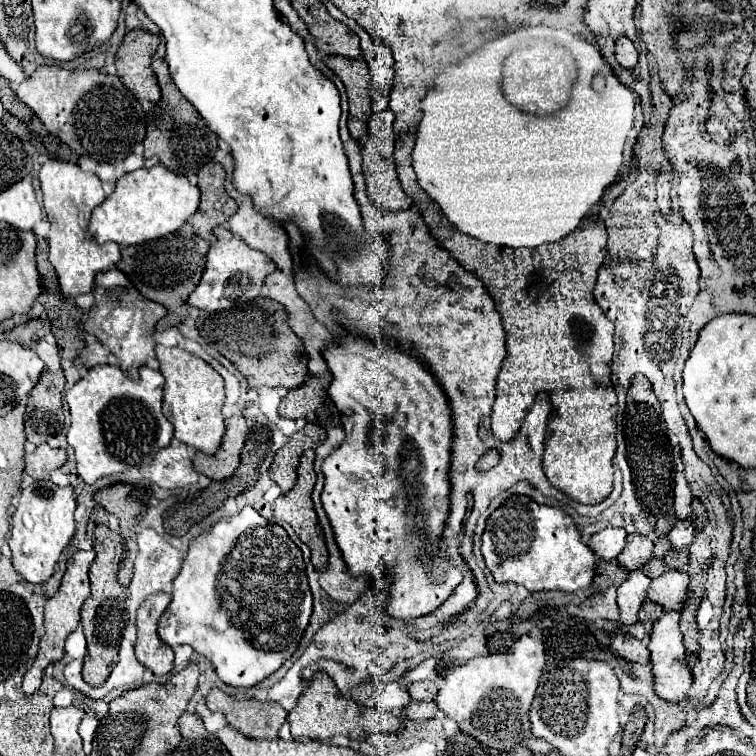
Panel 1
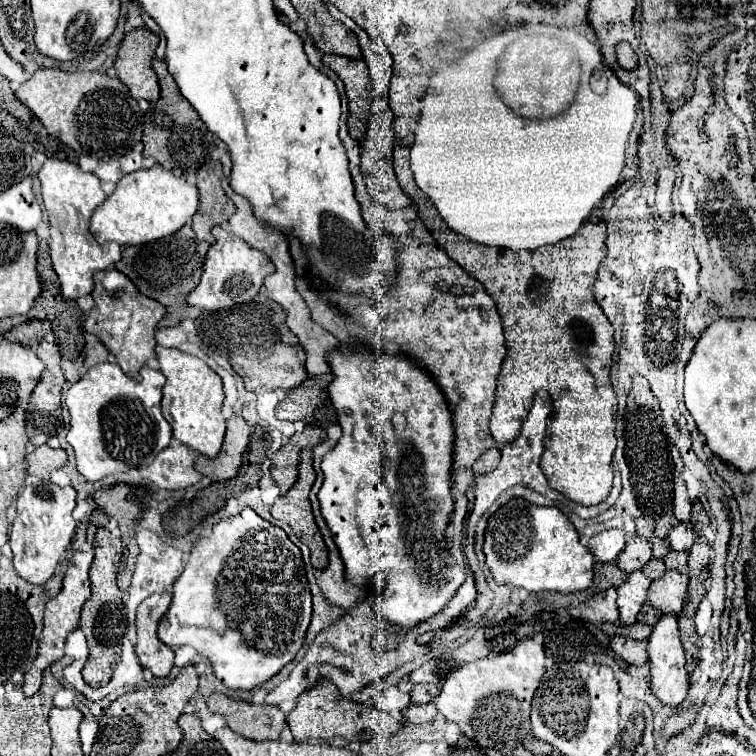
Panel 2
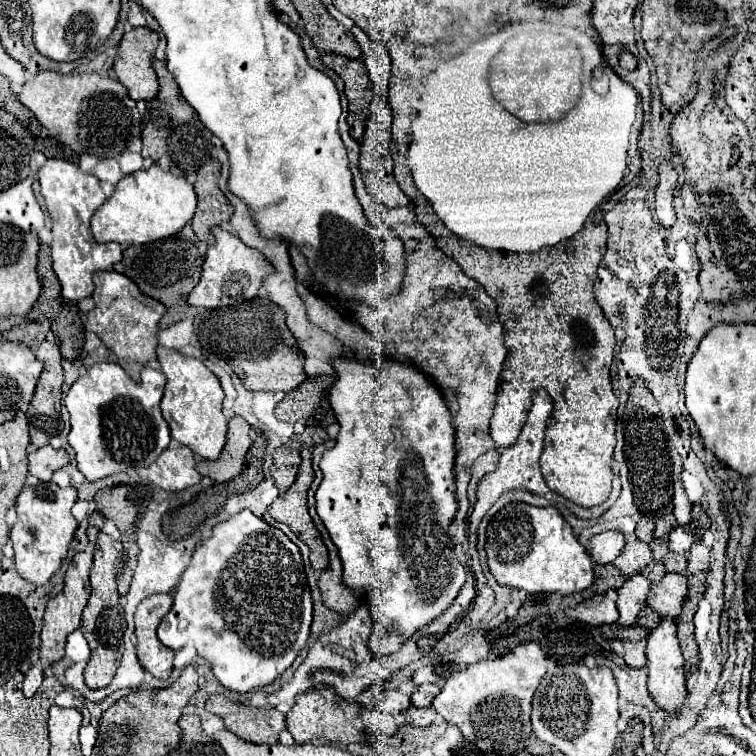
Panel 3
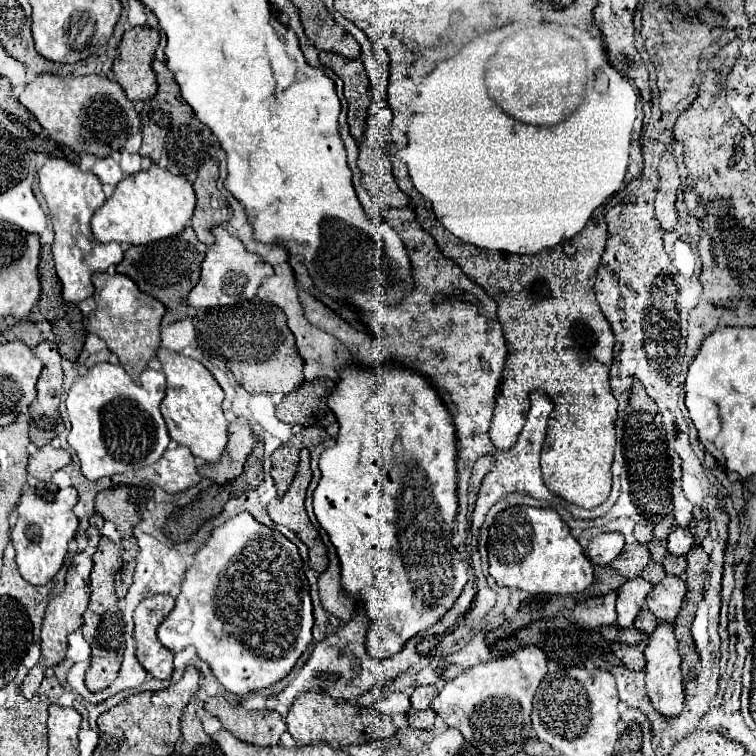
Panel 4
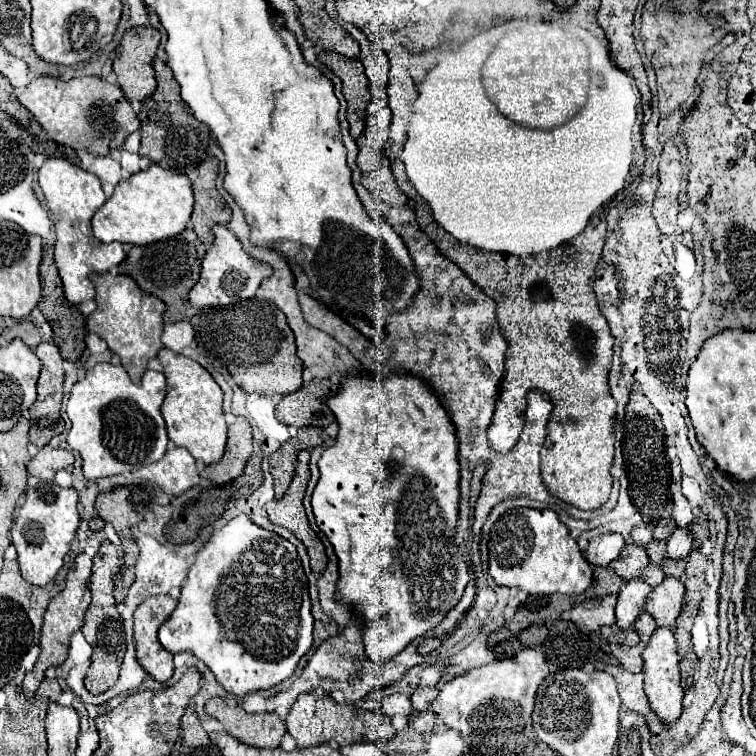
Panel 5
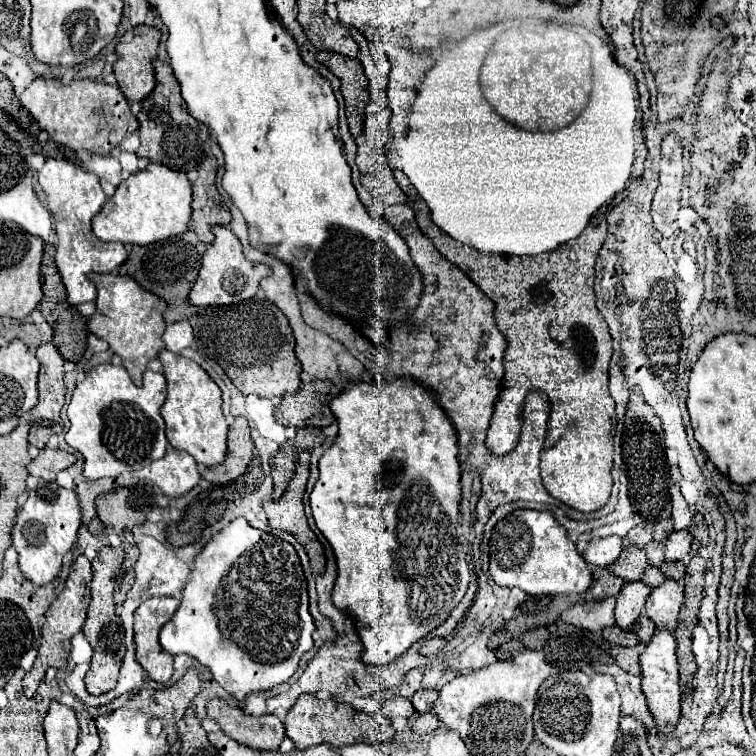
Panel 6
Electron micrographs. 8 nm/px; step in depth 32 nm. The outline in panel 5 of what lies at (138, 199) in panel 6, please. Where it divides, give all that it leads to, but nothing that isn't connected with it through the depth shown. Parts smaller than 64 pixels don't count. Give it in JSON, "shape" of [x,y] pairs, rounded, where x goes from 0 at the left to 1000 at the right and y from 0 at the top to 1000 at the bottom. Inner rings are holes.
{"shape":[[[198,217],[196,225],[180,228],[153,246],[153,254],[122,288],[122,307],[132,320],[161,323],[201,323],[235,312],[246,304],[254,283],[254,246],[246,230],[233,230],[209,217]]]}

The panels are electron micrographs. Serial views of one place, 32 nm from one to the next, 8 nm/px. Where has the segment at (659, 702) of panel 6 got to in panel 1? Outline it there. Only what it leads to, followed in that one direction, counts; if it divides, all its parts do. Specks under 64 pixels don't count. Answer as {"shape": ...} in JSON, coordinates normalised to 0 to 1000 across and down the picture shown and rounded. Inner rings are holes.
{"shape":[[[894,807],[878,810],[870,823],[865,823],[857,860],[860,860],[860,876],[862,876],[862,892],[865,892],[865,915],[881,926],[881,929],[899,929],[907,923],[913,907],[915,907],[915,889],[907,881],[907,865],[902,852],[902,839],[897,831],[899,812]]]}

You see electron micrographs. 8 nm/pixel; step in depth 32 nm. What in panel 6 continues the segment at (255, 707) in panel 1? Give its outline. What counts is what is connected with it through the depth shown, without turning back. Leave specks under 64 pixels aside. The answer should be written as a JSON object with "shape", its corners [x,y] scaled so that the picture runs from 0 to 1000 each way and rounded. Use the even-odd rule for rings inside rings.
{"shape":[[[283,923],[272,931],[272,942],[294,960],[294,968],[312,981],[336,992],[368,992],[376,976],[376,958],[365,947],[328,947],[317,937],[302,934]]]}

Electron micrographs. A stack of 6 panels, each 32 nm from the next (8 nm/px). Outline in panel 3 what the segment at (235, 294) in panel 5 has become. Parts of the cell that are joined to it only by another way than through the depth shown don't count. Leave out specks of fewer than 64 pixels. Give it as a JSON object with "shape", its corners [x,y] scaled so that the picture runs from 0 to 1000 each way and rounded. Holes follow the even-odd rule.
{"shape":[[[283,299],[280,310],[286,320],[272,333],[272,344],[267,349],[267,368],[262,378],[251,386],[249,402],[267,407],[291,407],[310,402],[310,397],[315,394],[336,394],[349,365],[360,362],[360,352],[349,344],[344,333],[328,331],[328,325],[323,325],[323,320],[317,320],[317,315],[312,315],[302,304]]]}

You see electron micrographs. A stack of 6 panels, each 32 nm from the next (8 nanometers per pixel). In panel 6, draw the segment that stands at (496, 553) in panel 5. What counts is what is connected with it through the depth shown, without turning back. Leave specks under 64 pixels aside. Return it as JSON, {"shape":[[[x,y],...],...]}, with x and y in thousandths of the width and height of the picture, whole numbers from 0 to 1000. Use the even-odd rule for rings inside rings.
{"shape":[[[680,675],[661,688],[648,712],[648,759],[659,775],[685,775],[696,786],[770,786],[783,772],[783,754],[762,730],[749,701],[733,688],[730,677]]]}

